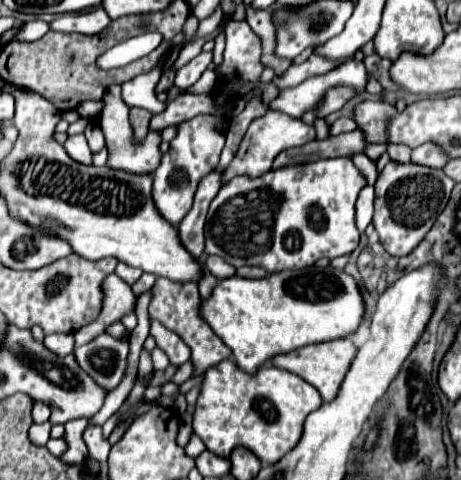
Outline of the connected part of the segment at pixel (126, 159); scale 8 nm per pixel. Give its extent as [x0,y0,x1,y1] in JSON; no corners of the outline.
[99,85,161,173]

